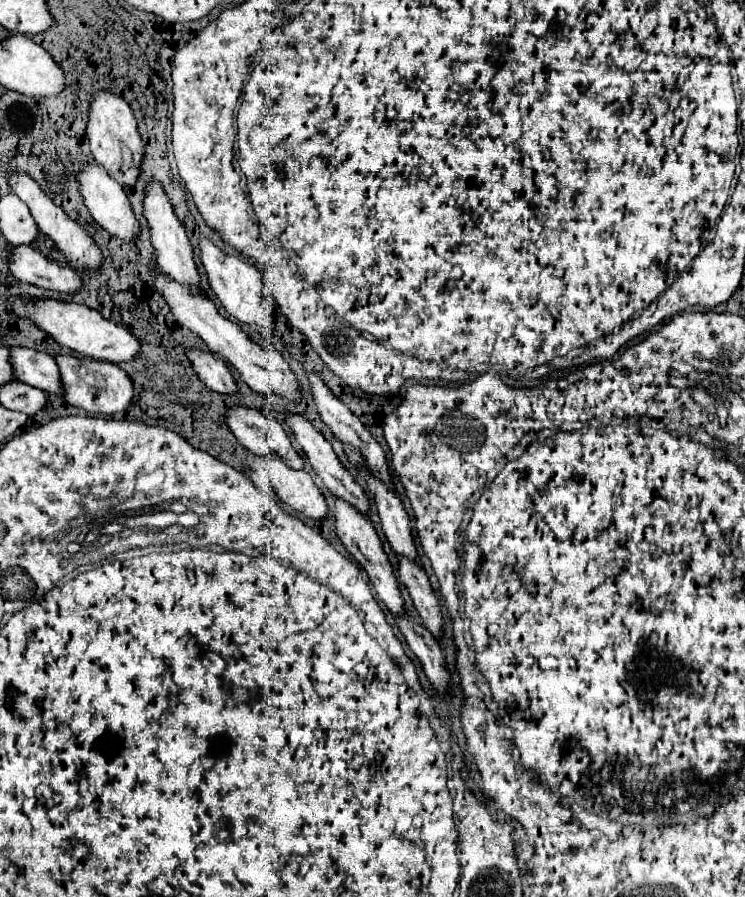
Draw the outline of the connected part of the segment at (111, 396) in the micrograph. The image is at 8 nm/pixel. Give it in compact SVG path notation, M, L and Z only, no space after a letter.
M56 356L62 384L64 384L64 400L76 408L82 408L90 414L116 414L124 412L132 404L132 382L128 374L112 364L112 362L96 362L96 360L78 360L74 356Z

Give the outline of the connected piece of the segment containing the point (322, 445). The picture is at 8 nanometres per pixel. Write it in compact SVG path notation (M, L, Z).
M288 414L286 422L288 422L288 426L292 428L292 432L296 434L298 444L300 444L300 446L302 446L302 450L306 452L306 458L308 458L310 466L312 466L312 468L316 470L316 474L322 478L324 486L326 486L326 488L328 488L336 498L342 498L344 502L352 504L360 514L368 516L370 502L368 502L368 496L366 496L364 488L354 480L354 476L352 476L352 474L344 468L344 464L338 460L338 456L336 456L336 452L332 450L330 442L328 442L328 440L324 440L324 436L322 436L322 434L312 426L312 422L308 422L302 414Z

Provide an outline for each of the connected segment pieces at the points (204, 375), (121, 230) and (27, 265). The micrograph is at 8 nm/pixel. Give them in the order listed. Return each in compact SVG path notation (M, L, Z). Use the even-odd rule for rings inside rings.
M186 350L188 358L198 374L198 378L214 392L220 394L236 394L238 386L236 380L232 378L226 362L210 352L204 350Z
M90 162L84 172L78 174L78 182L80 182L80 194L84 196L84 202L86 202L86 208L90 210L92 218L110 234L110 236L116 236L124 242L130 242L130 240L136 240L140 236L140 222L138 218L134 216L134 210L130 206L130 200L128 196L124 194L124 188L114 182L106 170L102 170L102 166L98 166L98 162Z
M30 246L12 250L10 272L20 280L60 294L74 294L82 290L82 278L70 266L60 266Z

